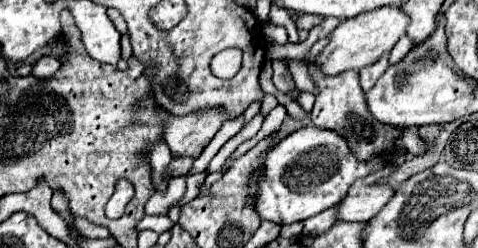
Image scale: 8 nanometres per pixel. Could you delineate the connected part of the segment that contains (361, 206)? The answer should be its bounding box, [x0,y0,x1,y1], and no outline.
[337,185,393,221]

